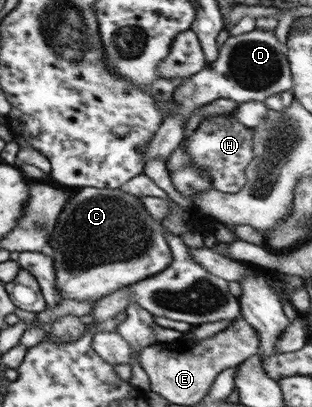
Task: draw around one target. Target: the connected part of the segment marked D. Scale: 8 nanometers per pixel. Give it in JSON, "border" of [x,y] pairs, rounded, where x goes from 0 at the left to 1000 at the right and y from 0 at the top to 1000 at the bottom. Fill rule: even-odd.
{"border":[[[817,69],[763,88],[737,88],[712,115],[702,115],[692,150],[663,157],[615,189],[587,192],[571,219],[558,224],[558,251],[567,258],[558,263],[561,275],[522,295],[478,354],[452,366],[465,400],[487,388],[516,391],[532,400],[542,381],[590,342],[587,322],[599,292],[667,253],[705,241],[740,243],[763,253],[808,246],[846,251],[859,238],[904,224],[929,224],[939,199],[917,125],[920,115],[891,101],[875,76]]]}

